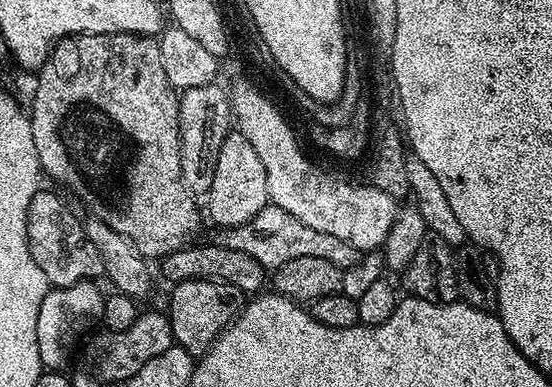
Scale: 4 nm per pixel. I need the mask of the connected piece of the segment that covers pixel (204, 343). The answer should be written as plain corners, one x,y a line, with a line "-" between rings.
190,279
178,281
171,286
172,309
167,310
168,322
172,325
172,339
194,359
207,353
217,337
235,321
246,304
246,295
238,287
225,281

